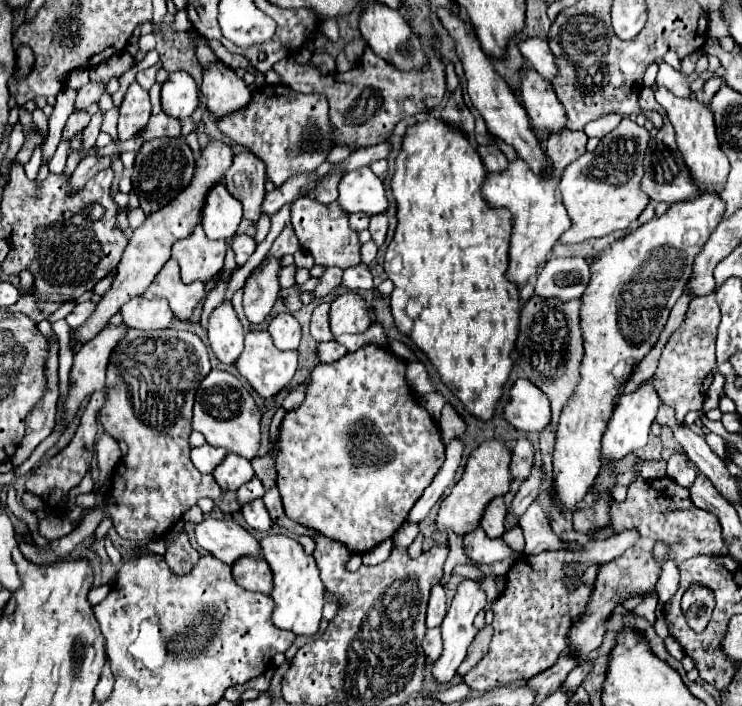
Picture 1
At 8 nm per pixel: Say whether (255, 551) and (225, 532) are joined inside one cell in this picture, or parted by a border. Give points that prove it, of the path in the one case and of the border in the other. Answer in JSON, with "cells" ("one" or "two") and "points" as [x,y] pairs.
{"cells":"one","points":[[240,541]]}

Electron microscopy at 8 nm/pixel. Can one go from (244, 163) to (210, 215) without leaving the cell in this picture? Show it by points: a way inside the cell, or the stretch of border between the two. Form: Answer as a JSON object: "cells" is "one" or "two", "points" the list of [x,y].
{"cells":"two","points":[[224,183],[224,185],[227,187],[227,190],[240,202],[240,205],[242,205],[242,218]]}

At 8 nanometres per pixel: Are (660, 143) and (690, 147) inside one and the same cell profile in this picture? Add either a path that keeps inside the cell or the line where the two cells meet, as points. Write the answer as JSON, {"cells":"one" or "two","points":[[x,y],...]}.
{"cells":"two","points":[[669,120],[673,125],[674,135],[681,149],[683,160],[687,163],[691,176],[701,192]]}

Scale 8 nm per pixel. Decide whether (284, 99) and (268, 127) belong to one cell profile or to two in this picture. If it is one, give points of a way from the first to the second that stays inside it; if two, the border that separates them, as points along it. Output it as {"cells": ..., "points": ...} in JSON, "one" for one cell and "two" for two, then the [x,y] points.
{"cells":"one","points":[[271,114]]}

